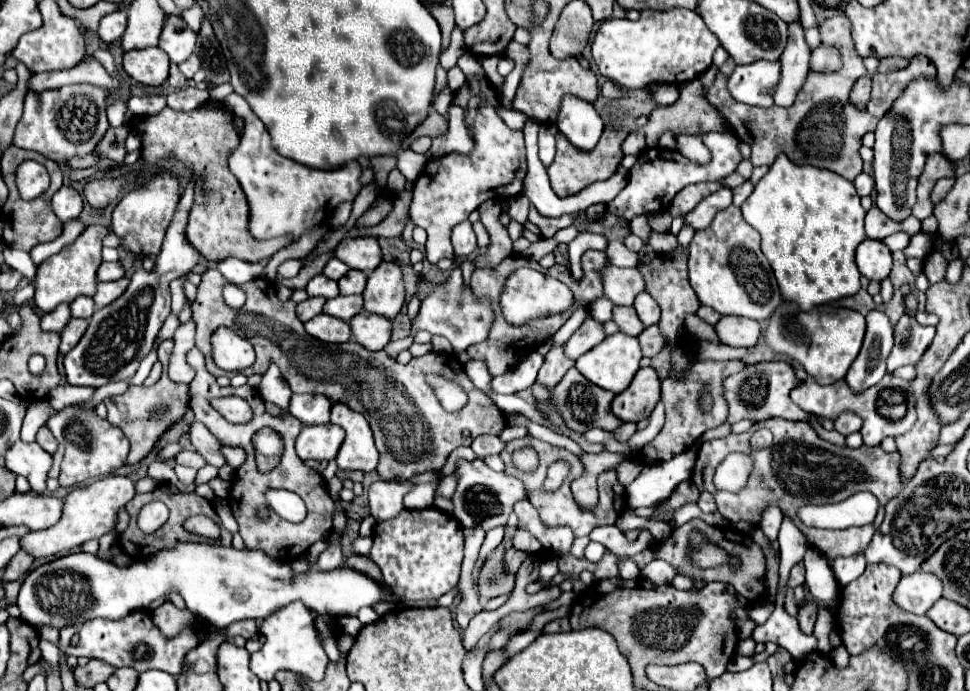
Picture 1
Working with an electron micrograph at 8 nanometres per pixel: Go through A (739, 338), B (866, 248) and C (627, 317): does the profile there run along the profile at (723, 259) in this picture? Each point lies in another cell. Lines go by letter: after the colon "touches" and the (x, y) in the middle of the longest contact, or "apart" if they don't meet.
A: touches (745, 317)
B: apart
C: apart

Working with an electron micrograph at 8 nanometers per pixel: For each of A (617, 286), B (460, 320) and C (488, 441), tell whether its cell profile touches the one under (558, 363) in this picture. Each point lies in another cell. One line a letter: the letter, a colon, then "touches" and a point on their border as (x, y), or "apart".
A: apart
B: apart
C: apart

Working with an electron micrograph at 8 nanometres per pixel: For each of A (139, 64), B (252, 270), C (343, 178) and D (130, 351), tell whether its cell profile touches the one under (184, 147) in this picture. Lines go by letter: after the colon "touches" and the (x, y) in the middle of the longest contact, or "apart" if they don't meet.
A: apart
B: touches (241, 259)
C: touches (246, 200)
D: touches (187, 218)

